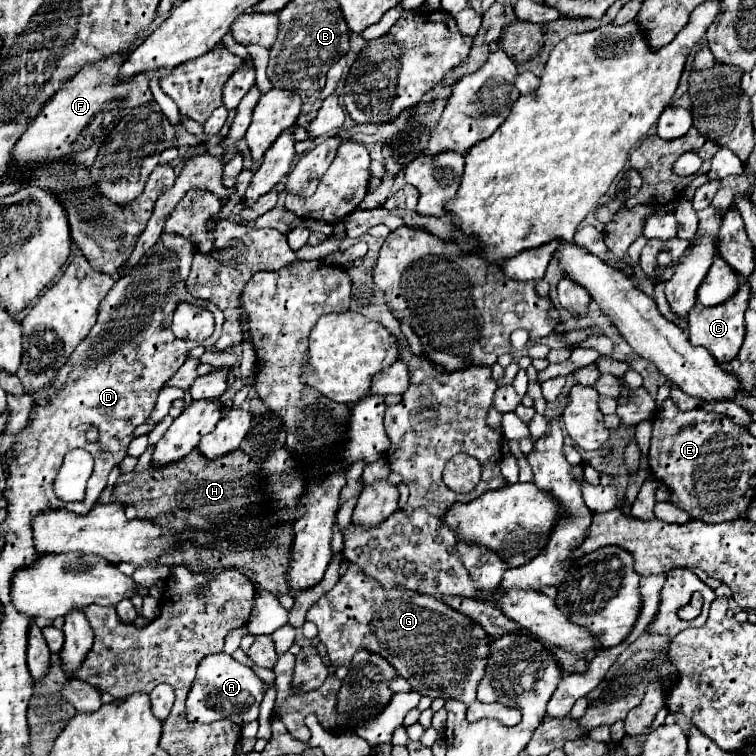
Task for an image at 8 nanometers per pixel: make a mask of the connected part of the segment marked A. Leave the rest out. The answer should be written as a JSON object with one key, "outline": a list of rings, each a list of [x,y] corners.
{"outline":[[[210,654],[206,656],[196,672],[196,680],[186,698],[186,718],[190,722],[216,722],[232,720],[236,724],[246,724],[258,720],[258,706],[264,698],[262,680],[244,664],[236,662],[230,654]]]}

